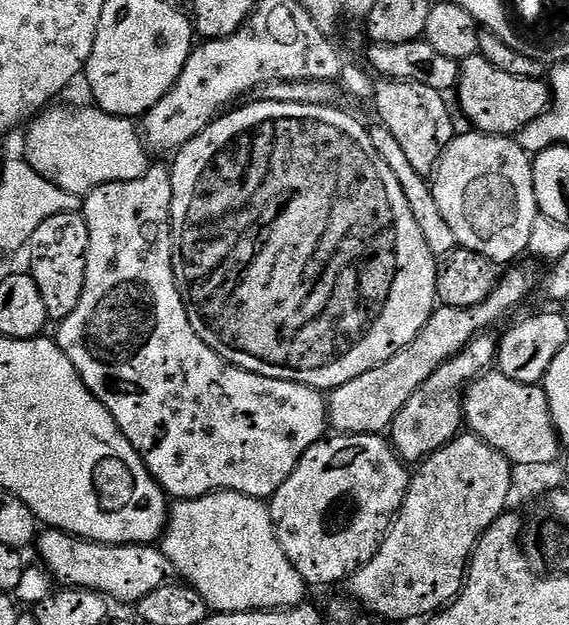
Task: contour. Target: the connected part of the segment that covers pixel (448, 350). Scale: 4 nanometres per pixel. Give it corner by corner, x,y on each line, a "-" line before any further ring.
509,271
506,275
504,272
500,276
497,288
489,294
487,301
483,301
479,305
467,309
438,306
434,310
433,316
427,321
425,328
415,337
415,341
411,341
402,351
392,355
383,365
355,377
350,383
332,388
327,399
327,419
332,430
346,435
372,435
384,432
392,424
393,418
399,413
399,409
403,409
403,405
407,405
409,398
420,389
423,381
427,381
427,377
431,377
431,373
435,373
435,369
443,366
448,359
456,357
472,339
488,332
492,323
497,323
504,315
511,314
532,291
533,279
527,272

